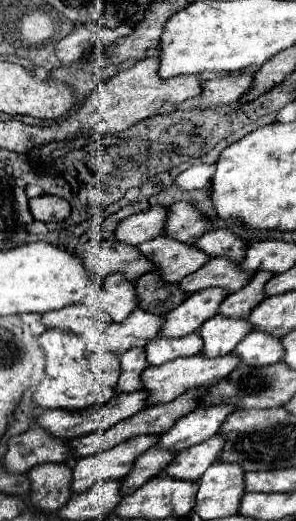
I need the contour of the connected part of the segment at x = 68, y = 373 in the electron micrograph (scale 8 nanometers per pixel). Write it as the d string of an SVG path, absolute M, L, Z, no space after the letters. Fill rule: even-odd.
M48 329L38 337L38 343L46 351L46 379L40 383L38 391L34 393L36 405L44 409L86 409L86 407L98 407L114 395L116 369L120 377L118 355L88 353L84 339L74 333L64 333L64 329Z

